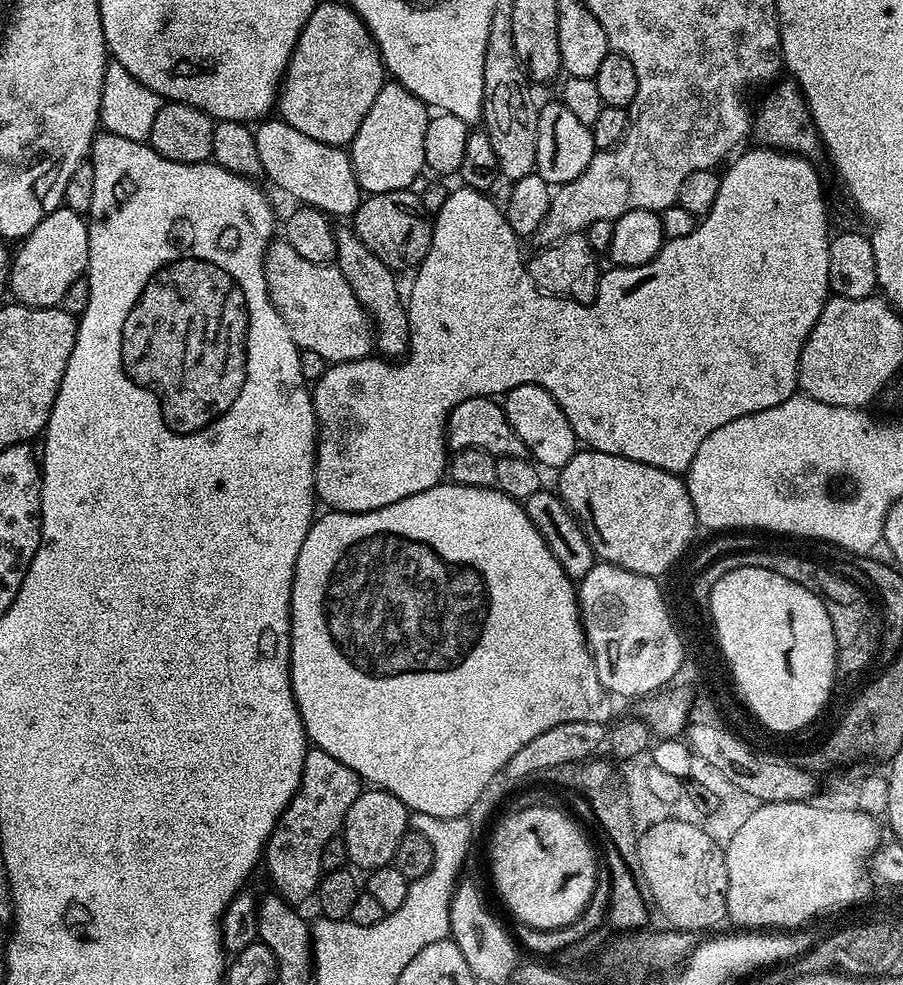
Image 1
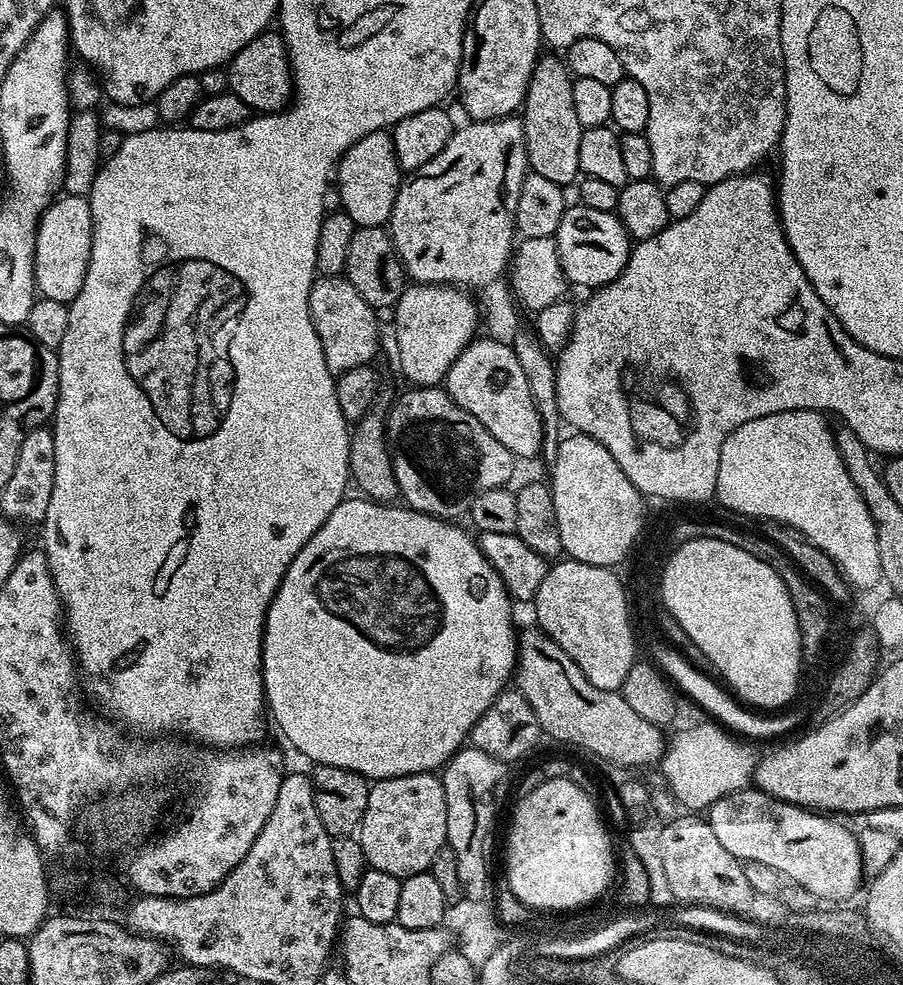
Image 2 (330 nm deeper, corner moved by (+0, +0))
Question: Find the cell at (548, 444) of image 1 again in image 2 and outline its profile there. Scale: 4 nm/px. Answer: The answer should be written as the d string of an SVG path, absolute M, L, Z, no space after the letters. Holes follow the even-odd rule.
M489 338L480 339L473 339L472 343L467 344L450 366L446 377L446 391L454 403L462 406L462 410L474 414L474 418L478 418L478 422L482 422L482 426L486 426L486 430L490 430L490 434L494 434L494 438L498 438L498 442L502 442L502 446L506 446L506 450L510 450L513 457L539 457L543 446L543 424L538 410L535 409L525 371L515 357L511 344L503 345Z

